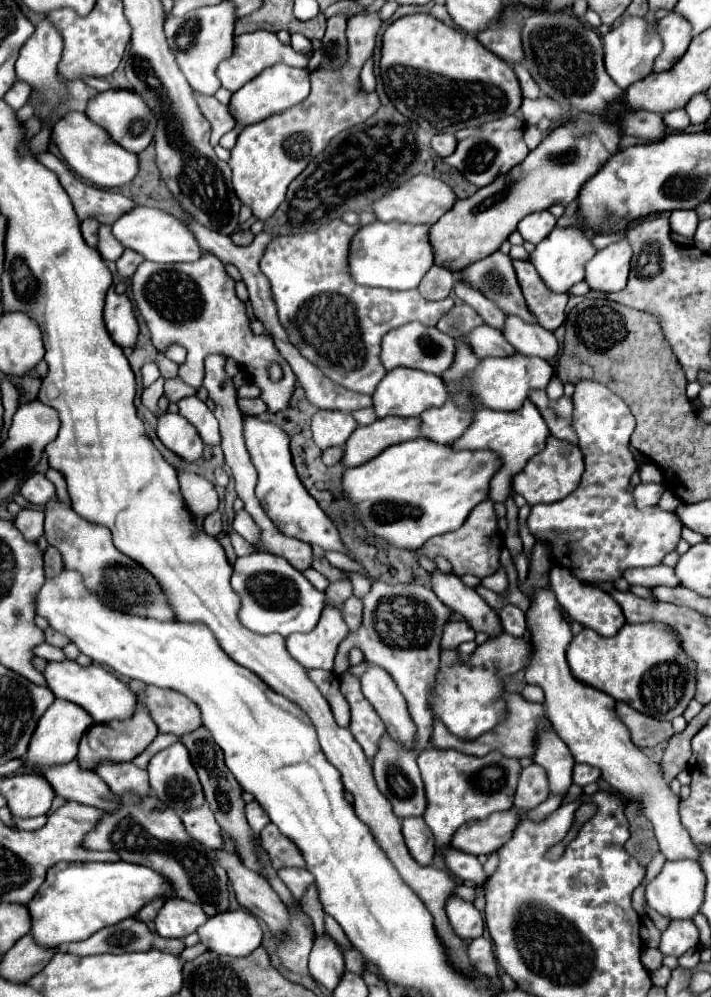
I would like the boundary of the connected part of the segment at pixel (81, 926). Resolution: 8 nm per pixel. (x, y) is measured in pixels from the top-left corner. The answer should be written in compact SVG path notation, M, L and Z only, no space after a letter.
M126 861L116 863L60 863L48 869L48 881L44 889L36 893L36 901L26 905L30 913L30 937L46 947L56 949L60 945L82 941L96 931L116 925L122 919L134 917L144 903L154 897L174 897L172 887L164 877L142 865Z

